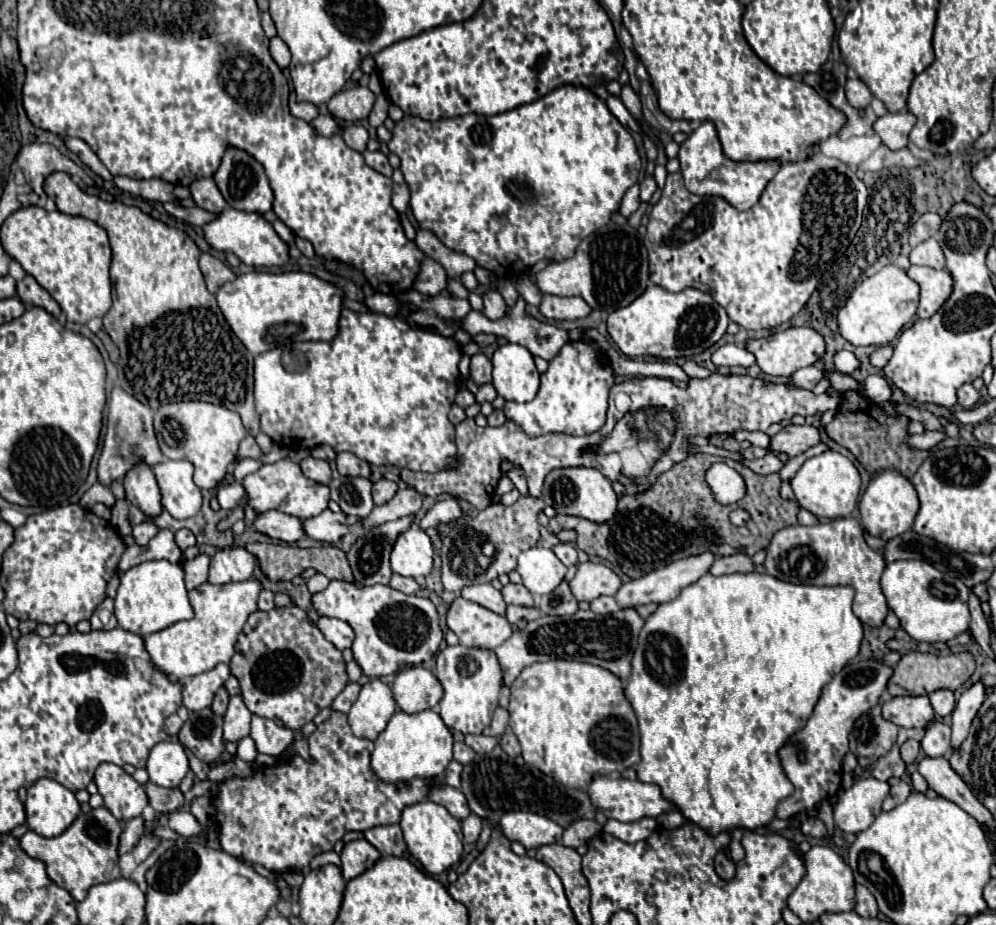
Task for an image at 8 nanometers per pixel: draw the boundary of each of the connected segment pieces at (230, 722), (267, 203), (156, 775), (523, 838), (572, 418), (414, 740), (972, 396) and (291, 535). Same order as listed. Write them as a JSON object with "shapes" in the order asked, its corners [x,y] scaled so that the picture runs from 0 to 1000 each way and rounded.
{"shapes":[[[[243,751],[231,754],[229,769],[225,773],[225,801],[239,801],[251,792],[253,771],[243,758]]],[[[231,159],[225,163],[225,170],[221,174],[221,181],[215,187],[215,196],[223,209],[223,213],[227,215],[227,219],[239,228],[247,228],[247,230],[267,230],[273,226],[273,217],[275,217],[275,209],[271,204],[269,191],[265,187],[265,181],[247,163]]],[[[163,801],[151,810],[147,825],[151,846],[161,851],[179,851],[189,831],[189,816],[181,803]]],[[[530,877],[508,879],[502,885],[502,896],[512,909],[520,909],[528,918],[540,918],[544,914],[562,911],[566,898],[556,888],[550,888],[550,883],[542,883]]],[[[570,369],[560,379],[560,384],[550,390],[550,399],[542,408],[540,427],[530,436],[510,434],[506,438],[506,449],[508,453],[522,459],[530,472],[542,472],[548,468],[592,470],[606,462],[610,423],[614,416],[614,397],[608,384],[596,371]]],[[[430,766],[416,773],[398,769],[388,788],[376,801],[373,831],[388,846],[412,844],[416,840],[440,840],[454,823],[454,803],[454,792],[438,769]]],[[[970,414],[962,421],[962,438],[968,440],[968,442],[978,440],[982,436],[982,429],[984,429],[984,425],[974,414]]],[[[275,550],[267,555],[259,555],[253,570],[273,583],[287,585],[287,587],[297,587],[301,581],[305,581],[303,563],[299,559],[293,559]]]]}

